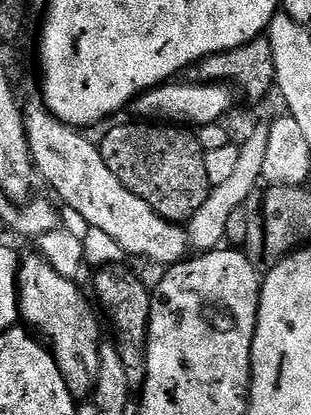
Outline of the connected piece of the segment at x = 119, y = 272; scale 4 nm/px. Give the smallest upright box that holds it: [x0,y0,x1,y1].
[93,265,151,392]

